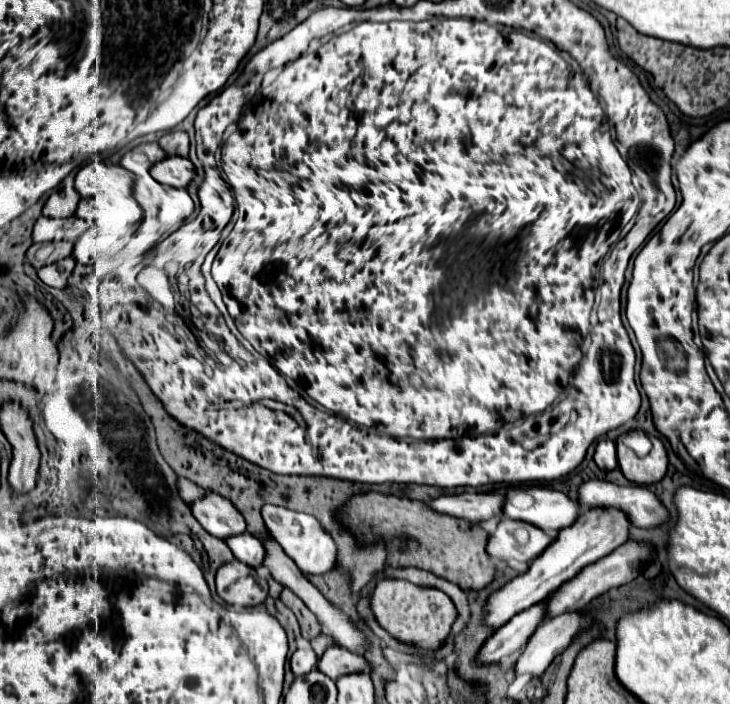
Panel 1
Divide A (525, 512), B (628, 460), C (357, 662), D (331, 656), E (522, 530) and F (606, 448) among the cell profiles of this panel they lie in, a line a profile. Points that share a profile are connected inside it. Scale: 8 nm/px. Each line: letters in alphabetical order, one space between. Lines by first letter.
A
B
C D
E
F

